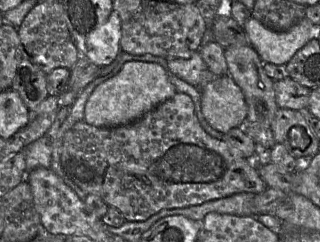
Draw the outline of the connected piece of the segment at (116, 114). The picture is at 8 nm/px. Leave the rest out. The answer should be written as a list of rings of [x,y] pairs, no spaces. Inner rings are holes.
[[[129,61],[123,65],[117,74],[108,78],[93,90],[85,105],[83,121],[96,127],[126,125],[141,119],[153,108],[170,99],[176,93],[174,85],[170,82],[169,72],[160,64],[156,62]]]

